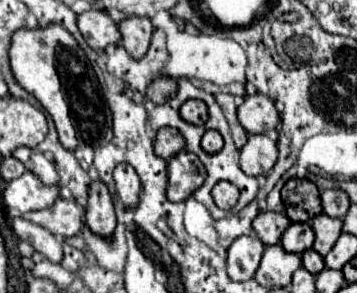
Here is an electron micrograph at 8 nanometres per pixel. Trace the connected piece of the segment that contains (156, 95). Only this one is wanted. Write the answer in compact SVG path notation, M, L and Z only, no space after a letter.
M157 77L149 87L149 101L155 103L155 105L161 105L169 99L175 97L177 93L177 81L175 79L169 79L169 77Z

